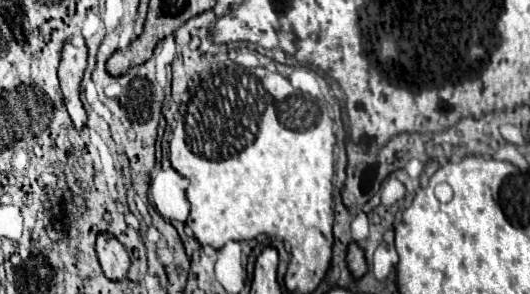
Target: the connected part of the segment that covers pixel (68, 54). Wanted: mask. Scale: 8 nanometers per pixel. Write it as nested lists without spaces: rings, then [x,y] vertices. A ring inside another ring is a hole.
[[[65,41],[61,49],[59,83],[61,83],[65,107],[77,129],[81,129],[83,123],[87,121],[85,109],[79,101],[79,83],[81,83],[85,67],[87,67],[87,47],[83,43],[75,45],[73,41]]]

